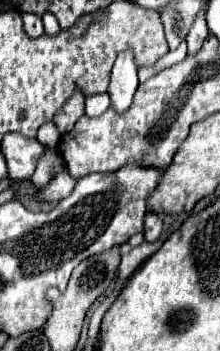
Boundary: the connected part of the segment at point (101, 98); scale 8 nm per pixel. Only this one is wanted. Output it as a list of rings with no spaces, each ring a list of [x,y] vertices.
[[[108,91],[104,93],[94,93],[90,97],[86,97],[86,111],[88,111],[88,117],[98,117],[102,115],[110,105],[110,95]]]

